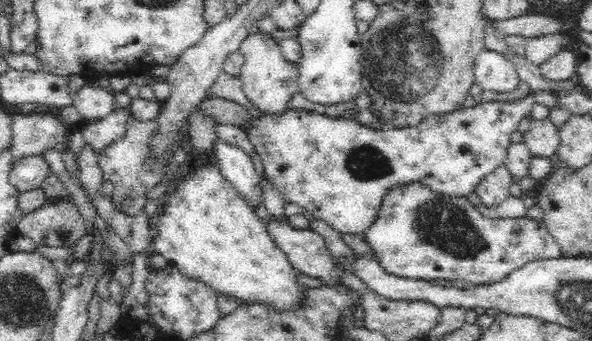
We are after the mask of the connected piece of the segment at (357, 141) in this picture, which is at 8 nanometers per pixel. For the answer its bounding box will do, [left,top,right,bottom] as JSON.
[238,92,535,234]

